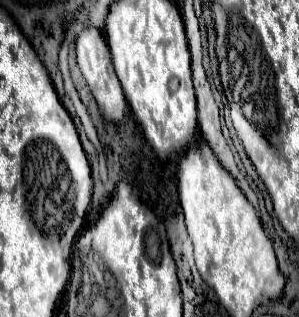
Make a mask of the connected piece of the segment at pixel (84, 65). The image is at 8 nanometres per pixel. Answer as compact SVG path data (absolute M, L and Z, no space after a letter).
M85 26L79 36L77 36L77 64L99 104L99 110L101 114L107 118L107 120L113 120L113 122L121 122L125 112L127 112L127 100L125 100L125 94L123 94L123 88L119 84L119 78L115 74L115 68L113 68L113 60L111 60L111 50L103 38L103 32L93 28L93 26Z

